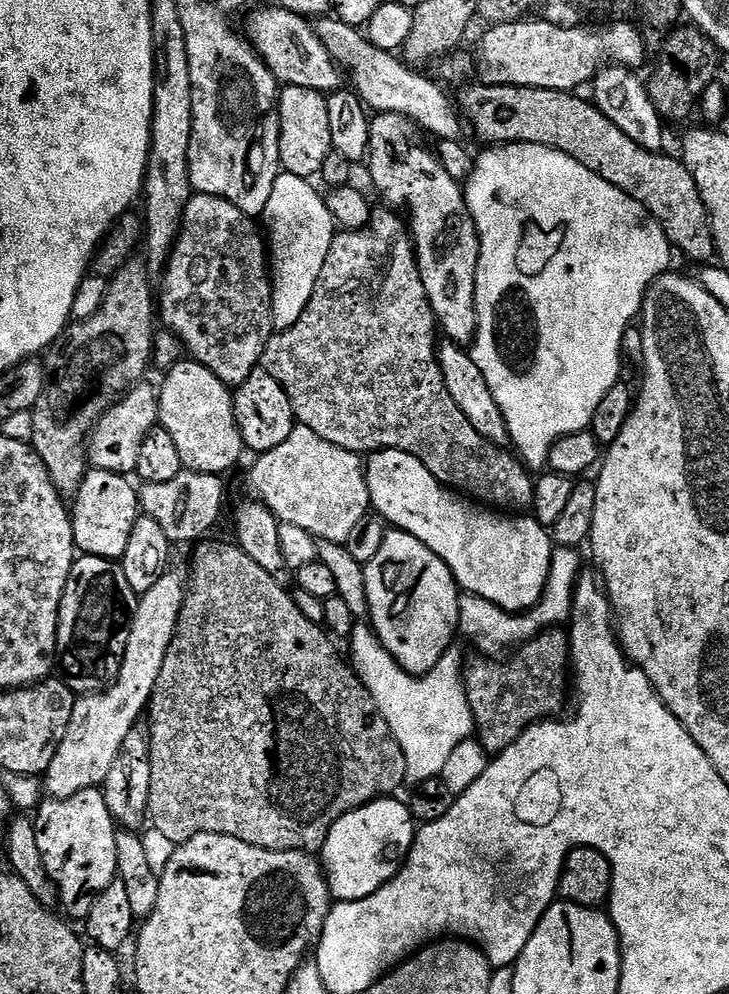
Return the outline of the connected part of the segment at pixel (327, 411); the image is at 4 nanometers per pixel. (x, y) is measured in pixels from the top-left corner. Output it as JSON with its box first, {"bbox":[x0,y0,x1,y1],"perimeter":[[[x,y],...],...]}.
{"bbox":[259,211,536,514],"perimeter":[[[373,211],[366,228],[337,231],[330,246],[330,254],[326,254],[326,266],[322,266],[318,286],[314,286],[314,294],[310,298],[306,310],[302,310],[302,318],[298,318],[298,322],[294,322],[294,326],[290,326],[285,332],[276,332],[269,338],[260,358],[259,367],[264,368],[266,374],[270,374],[270,378],[274,378],[274,382],[278,382],[282,386],[282,390],[286,390],[297,421],[303,427],[314,430],[314,434],[318,434],[318,438],[322,438],[342,450],[350,450],[357,454],[384,452],[388,448],[405,452],[422,461],[426,470],[430,470],[430,474],[434,474],[434,478],[438,478],[438,482],[445,488],[461,493],[493,510],[507,510],[512,514],[523,513],[525,510],[531,509],[532,499],[536,493],[533,473],[511,451],[505,450],[501,445],[491,444],[486,438],[482,438],[482,434],[478,434],[478,430],[474,430],[474,426],[470,426],[466,414],[462,414],[462,410],[458,410],[454,398],[450,398],[450,390],[446,390],[446,382],[442,378],[442,370],[436,357],[438,351],[436,315],[428,301],[426,286],[422,286],[422,274],[418,270],[416,249],[412,246],[409,225],[403,219],[400,221],[396,217],[399,215],[395,211],[384,211],[388,212]]]}

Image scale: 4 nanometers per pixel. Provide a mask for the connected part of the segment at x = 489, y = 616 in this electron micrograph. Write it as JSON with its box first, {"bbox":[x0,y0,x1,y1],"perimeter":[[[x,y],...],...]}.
{"bbox":[459,563,582,654],"perimeter":[[[553,563],[542,598],[527,612],[519,614],[502,610],[494,606],[494,602],[486,602],[486,598],[461,595],[459,635],[473,640],[480,647],[479,651],[484,654],[500,654],[503,653],[500,652],[503,648],[512,650],[519,645],[527,644],[540,633],[555,629],[560,626],[560,623],[563,625],[571,617],[572,595],[576,589],[576,581],[580,579],[581,575],[582,568],[576,564]]]}

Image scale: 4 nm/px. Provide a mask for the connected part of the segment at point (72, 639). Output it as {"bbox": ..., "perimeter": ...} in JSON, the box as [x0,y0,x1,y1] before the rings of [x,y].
{"bbox":[56,555,138,694],"perimeter":[[[81,555],[76,563],[72,565],[70,570],[70,578],[66,582],[66,590],[62,594],[62,602],[60,603],[60,621],[58,622],[58,630],[56,631],[56,650],[58,653],[58,668],[62,673],[63,679],[68,683],[72,691],[77,694],[91,694],[93,692],[102,692],[107,690],[109,686],[115,682],[120,673],[122,666],[122,658],[126,654],[126,642],[128,641],[128,627],[132,624],[132,615],[136,612],[136,602],[138,594],[134,590],[130,590],[130,582],[126,582],[126,574],[120,569],[119,563],[106,558],[98,558],[97,556]]]}

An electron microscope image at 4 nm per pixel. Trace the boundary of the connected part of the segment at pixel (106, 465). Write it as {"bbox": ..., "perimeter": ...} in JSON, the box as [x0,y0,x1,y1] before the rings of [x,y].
{"bbox":[88,382,160,474],"perimeter":[[[141,382],[133,386],[128,394],[96,423],[96,428],[88,437],[88,463],[92,468],[121,474],[135,473],[142,441],[152,428],[157,427],[160,419],[160,393],[155,383],[148,383]]]}

